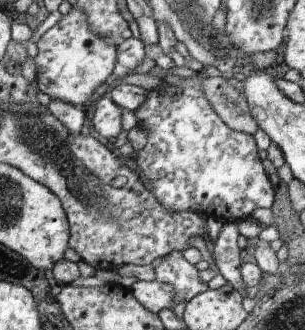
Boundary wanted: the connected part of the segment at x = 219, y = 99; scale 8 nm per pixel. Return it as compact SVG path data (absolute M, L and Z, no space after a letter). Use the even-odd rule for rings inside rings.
M207 77L203 80L203 93L207 95L207 101L211 103L215 113L230 129L249 135L255 135L259 131L244 95L227 79Z

